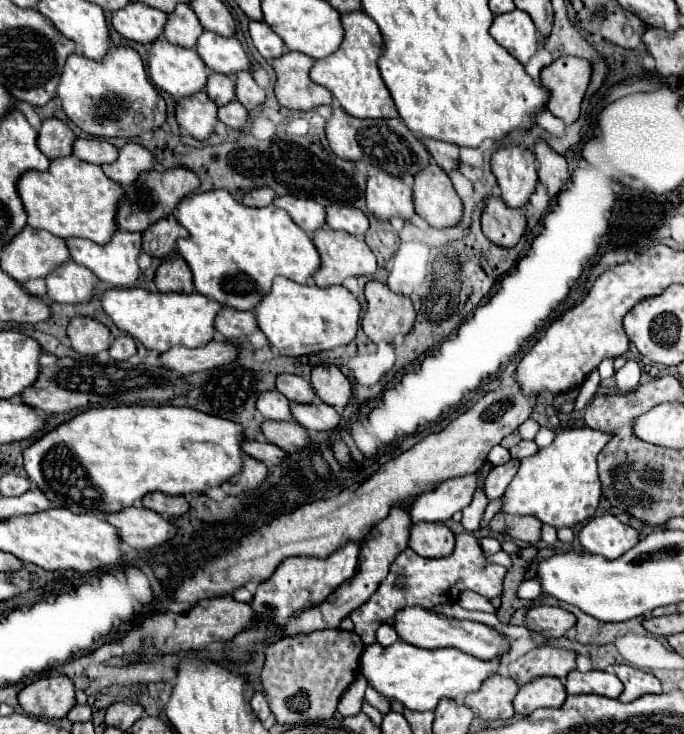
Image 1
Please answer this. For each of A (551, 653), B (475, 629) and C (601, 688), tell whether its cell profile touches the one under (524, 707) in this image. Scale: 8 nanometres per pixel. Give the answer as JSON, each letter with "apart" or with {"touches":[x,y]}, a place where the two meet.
{"A":{"touches":[542,676]},"B":"apart","C":{"touches":[565,688]}}

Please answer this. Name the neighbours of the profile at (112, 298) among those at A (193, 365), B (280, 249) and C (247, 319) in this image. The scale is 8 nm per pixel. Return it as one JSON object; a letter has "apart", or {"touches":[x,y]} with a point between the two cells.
{"A":{"touches":[187,347]},"B":{"touches":[209,297]},"C":{"touches":[215,319]}}

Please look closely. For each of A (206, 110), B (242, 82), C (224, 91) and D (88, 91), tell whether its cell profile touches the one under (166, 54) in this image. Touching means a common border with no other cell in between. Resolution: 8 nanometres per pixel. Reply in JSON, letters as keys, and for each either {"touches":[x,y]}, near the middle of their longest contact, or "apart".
{"A":{"touches":[191,95]},"B":"apart","C":{"touches":[207,81]},"D":{"touches":[151,79]}}

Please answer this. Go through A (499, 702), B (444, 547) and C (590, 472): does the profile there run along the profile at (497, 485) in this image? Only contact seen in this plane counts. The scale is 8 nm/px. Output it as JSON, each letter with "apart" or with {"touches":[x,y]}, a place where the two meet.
{"A":"apart","B":"apart","C":{"touches":[511,479]}}

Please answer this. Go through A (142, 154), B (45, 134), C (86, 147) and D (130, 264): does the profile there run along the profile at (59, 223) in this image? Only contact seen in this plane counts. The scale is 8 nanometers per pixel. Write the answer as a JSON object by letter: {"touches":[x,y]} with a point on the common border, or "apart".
{"A":{"touches":[111,178]},"B":{"touches":[61,157]},"C":{"touches":[85,161]},"D":{"touches":[92,240]}}

